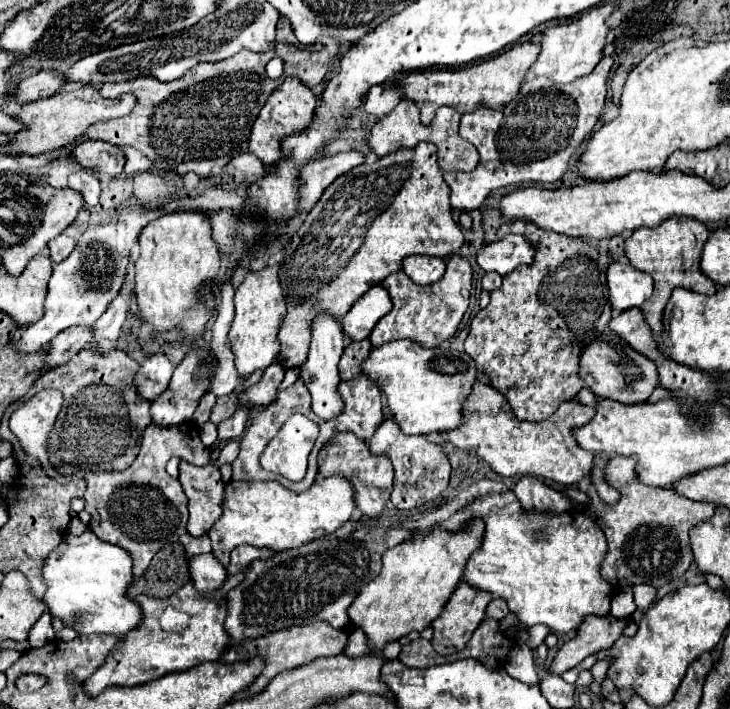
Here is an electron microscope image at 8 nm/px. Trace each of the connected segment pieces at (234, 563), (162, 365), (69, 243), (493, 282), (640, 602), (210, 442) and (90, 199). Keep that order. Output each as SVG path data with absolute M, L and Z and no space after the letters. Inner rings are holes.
M238 546L238 548L232 550L232 558L230 558L230 564L228 564L226 572L228 572L228 574L242 572L252 560L268 560L270 556L274 556L274 550L270 550L270 548Z
M166 354L150 356L136 374L138 392L146 400L156 400L156 396L160 396L168 388L174 368L176 364L172 364L172 360Z
M60 234L60 236L56 236L56 240L52 240L52 244L48 244L48 248L50 248L50 258L52 258L52 262L62 262L62 260L66 260L70 254L72 254L72 250L76 248L76 240L72 238L72 236L64 236L64 234Z
M486 272L486 274L482 276L482 288L488 290L488 292L500 288L500 284L502 284L502 276L500 276L498 272Z
M638 584L638 586L634 586L634 602L636 602L636 606L640 610L650 608L654 604L654 600L656 600L656 592L658 590L654 586L650 586L650 584Z
M210 421L201 426L200 439L206 447L213 446L218 440L217 426Z
M82 168L74 172L68 180L68 186L84 194L84 200L88 206L96 206L100 198L100 178L94 168Z

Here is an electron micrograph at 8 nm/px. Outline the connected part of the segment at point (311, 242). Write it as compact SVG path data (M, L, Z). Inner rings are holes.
M420 142L414 148L398 148L374 164L362 164L336 178L320 196L316 206L308 212L300 230L292 236L284 264L280 264L280 284L286 294L288 316L280 328L282 366L296 368L304 364L310 346L310 322L316 312L324 310L336 318L342 318L352 304L370 288L380 284L386 276L402 268L402 260L412 254L426 256L450 256L464 244L464 234L452 218L452 206L448 198L448 184L442 178L438 166L436 146Z

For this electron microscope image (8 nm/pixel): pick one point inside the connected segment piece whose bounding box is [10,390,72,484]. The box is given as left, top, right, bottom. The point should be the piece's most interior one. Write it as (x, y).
(31, 422)

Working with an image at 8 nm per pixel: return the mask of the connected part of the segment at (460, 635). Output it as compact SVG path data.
M462 582L452 598L446 602L442 614L432 622L434 650L442 656L448 656L450 652L460 652L468 644L478 624L484 620L490 600L492 594L476 590L468 582Z

